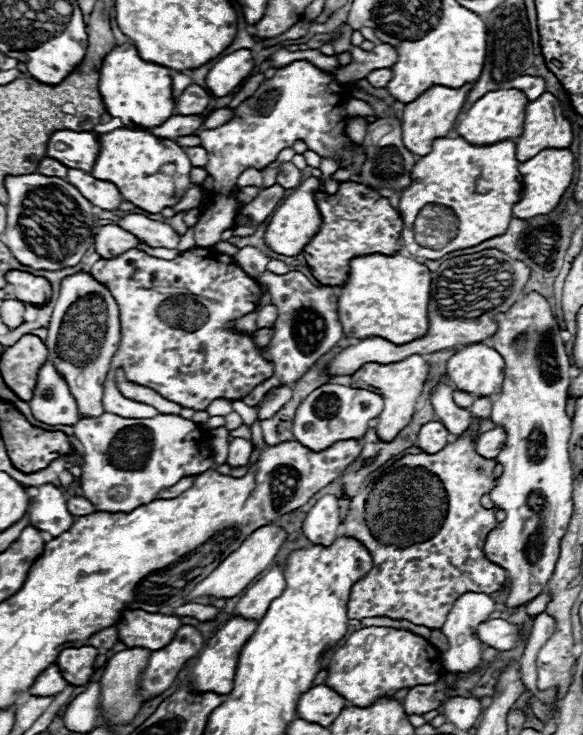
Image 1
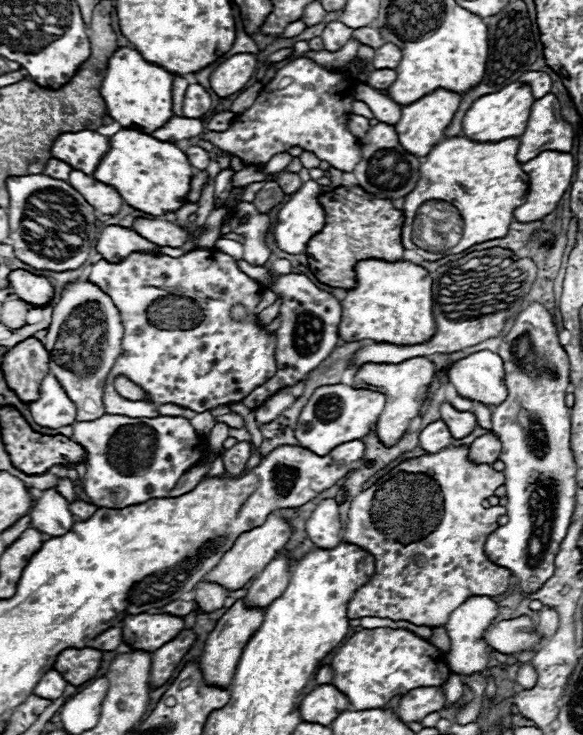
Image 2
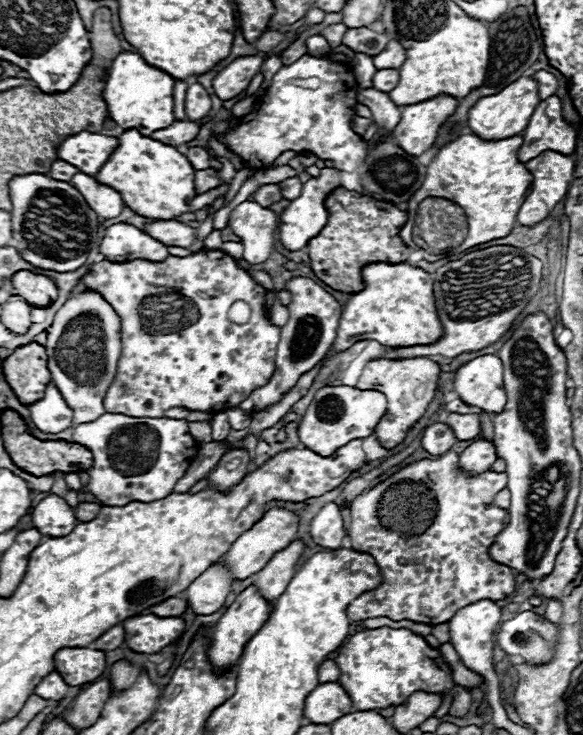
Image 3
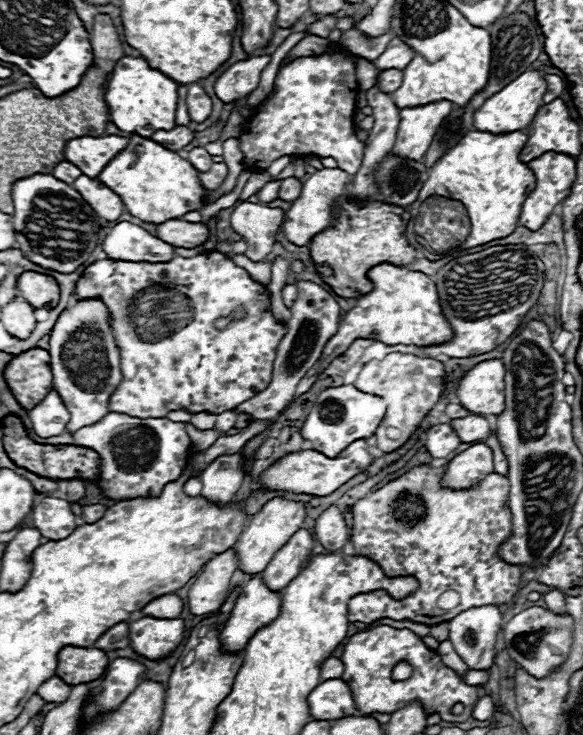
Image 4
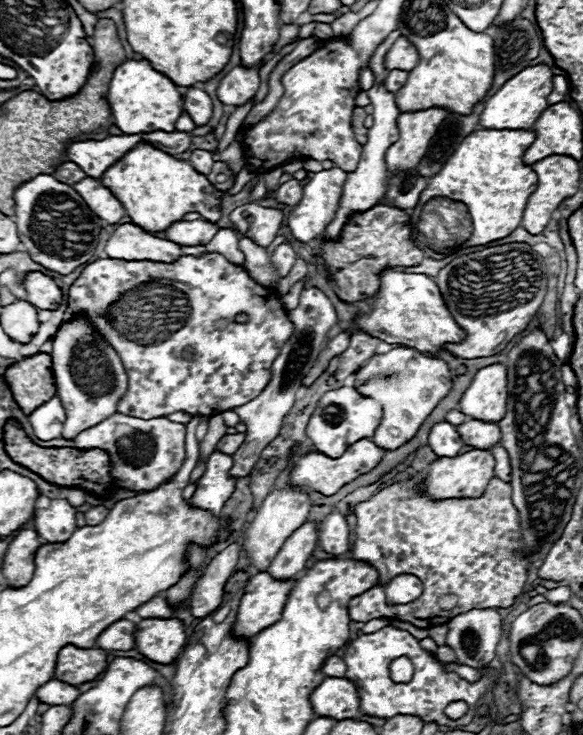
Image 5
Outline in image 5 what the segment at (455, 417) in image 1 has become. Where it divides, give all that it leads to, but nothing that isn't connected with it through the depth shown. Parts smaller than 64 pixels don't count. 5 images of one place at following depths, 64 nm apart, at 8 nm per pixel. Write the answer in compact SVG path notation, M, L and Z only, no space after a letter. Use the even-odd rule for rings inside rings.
M468 420L462 426L456 426L456 430L460 430L460 438L464 438L468 446L478 450L492 450L492 446L496 446L502 438L502 432L496 424L480 420Z

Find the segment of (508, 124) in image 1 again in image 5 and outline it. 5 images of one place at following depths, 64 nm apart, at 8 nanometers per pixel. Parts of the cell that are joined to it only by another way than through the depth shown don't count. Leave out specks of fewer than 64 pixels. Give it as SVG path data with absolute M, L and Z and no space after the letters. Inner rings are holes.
M546 64L526 66L516 76L504 82L504 86L484 102L484 112L480 116L480 126L490 130L518 130L518 128L532 128L536 118L548 108L548 94L552 92L552 70Z

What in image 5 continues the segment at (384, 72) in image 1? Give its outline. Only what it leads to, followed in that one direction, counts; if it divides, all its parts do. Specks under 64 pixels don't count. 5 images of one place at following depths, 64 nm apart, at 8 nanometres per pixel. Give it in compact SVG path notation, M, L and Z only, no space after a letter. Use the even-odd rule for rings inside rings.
M390 70L388 78L384 80L384 86L386 86L386 90L398 92L406 84L406 80L408 80L408 72L404 72L404 70Z

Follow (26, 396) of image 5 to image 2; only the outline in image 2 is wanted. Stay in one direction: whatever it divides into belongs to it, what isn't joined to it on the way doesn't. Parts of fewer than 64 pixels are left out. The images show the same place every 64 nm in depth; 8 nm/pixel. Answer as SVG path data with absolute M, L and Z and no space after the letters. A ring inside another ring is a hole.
M28 338L14 346L2 360L6 384L22 402L40 398L40 384L48 374L48 352L36 338Z

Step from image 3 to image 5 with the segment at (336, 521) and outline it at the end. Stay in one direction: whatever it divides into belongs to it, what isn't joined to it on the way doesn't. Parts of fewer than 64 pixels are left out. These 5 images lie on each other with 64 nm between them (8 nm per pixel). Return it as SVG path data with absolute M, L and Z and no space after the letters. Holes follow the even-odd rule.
M332 512L322 520L320 548L332 556L340 556L350 550L350 528L342 514Z

